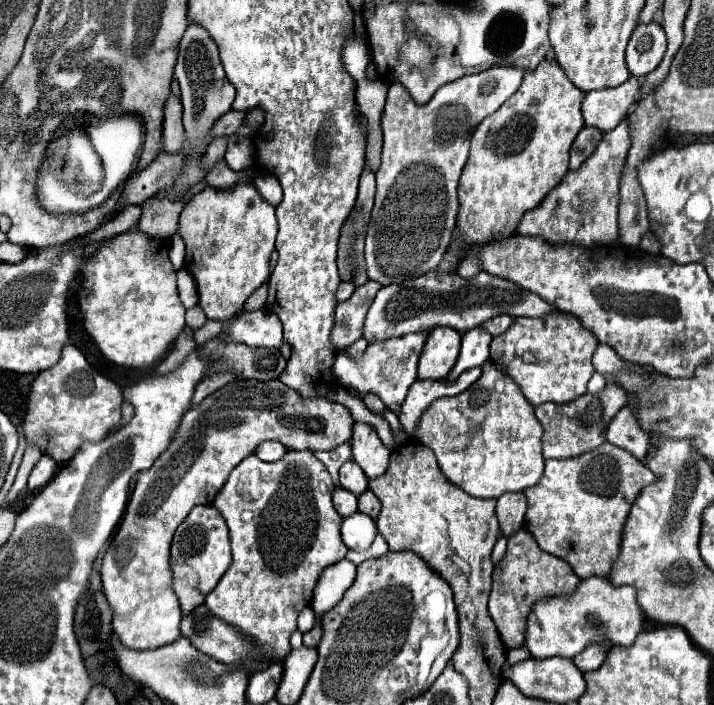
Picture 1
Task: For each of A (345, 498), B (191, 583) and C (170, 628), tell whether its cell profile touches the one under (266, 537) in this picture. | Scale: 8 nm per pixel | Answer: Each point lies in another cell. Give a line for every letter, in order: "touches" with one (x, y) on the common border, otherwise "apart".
A: touches (334, 506)
B: touches (230, 550)
C: touches (229, 475)

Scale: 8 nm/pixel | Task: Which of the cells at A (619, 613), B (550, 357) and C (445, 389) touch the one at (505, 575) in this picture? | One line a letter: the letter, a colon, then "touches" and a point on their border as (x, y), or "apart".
A: touches (542, 598)
B: apart
C: apart

